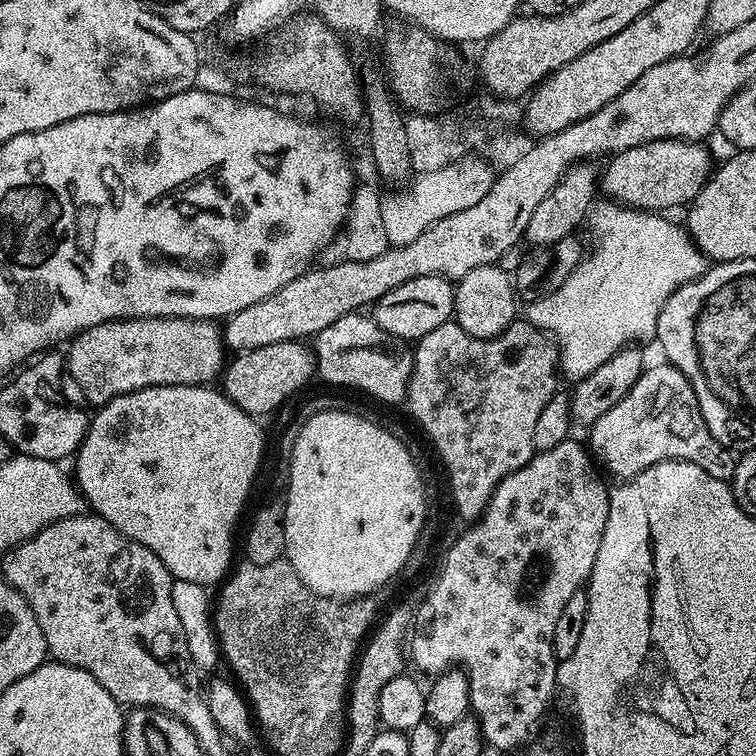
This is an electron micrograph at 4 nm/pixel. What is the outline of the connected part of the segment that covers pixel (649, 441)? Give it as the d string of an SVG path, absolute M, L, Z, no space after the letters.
M625 394L622 402L618 402L610 410L606 410L606 414L602 414L602 418L592 424L590 435L592 435L590 448L595 459L605 469L608 467L614 475L620 476L616 478L621 481L630 480L632 477L642 474L642 470L646 470L650 464L657 464L663 460L689 460L695 464L700 463L702 470L706 470L706 474L710 474L710 478L719 480L731 481L732 475L736 473L737 457L729 449L723 448L718 442L718 438L714 438L710 434L702 416L632 416L632 396L629 394Z

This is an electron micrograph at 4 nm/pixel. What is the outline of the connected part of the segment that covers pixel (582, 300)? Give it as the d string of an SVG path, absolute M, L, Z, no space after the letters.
M619 202L597 203L593 207L587 221L586 228L592 231L596 241L587 253L585 259L550 294L541 300L531 301L527 305L526 318L534 326L549 333L560 349L559 371L569 376L572 382L586 378L602 366L618 350L635 345L636 340L652 340L656 335L656 323L662 306L672 294L678 291L683 284L696 280L702 273L708 271L710 261L703 252L697 248L687 227L667 220L667 215L654 212L641 212L631 206Z

